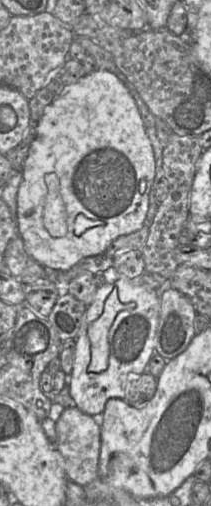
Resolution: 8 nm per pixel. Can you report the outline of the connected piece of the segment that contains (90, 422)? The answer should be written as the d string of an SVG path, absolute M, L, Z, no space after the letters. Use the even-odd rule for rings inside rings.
M76 406L66 407L57 416L56 434L55 447L64 459L68 480L81 487L96 480L98 478L101 430L94 418Z

